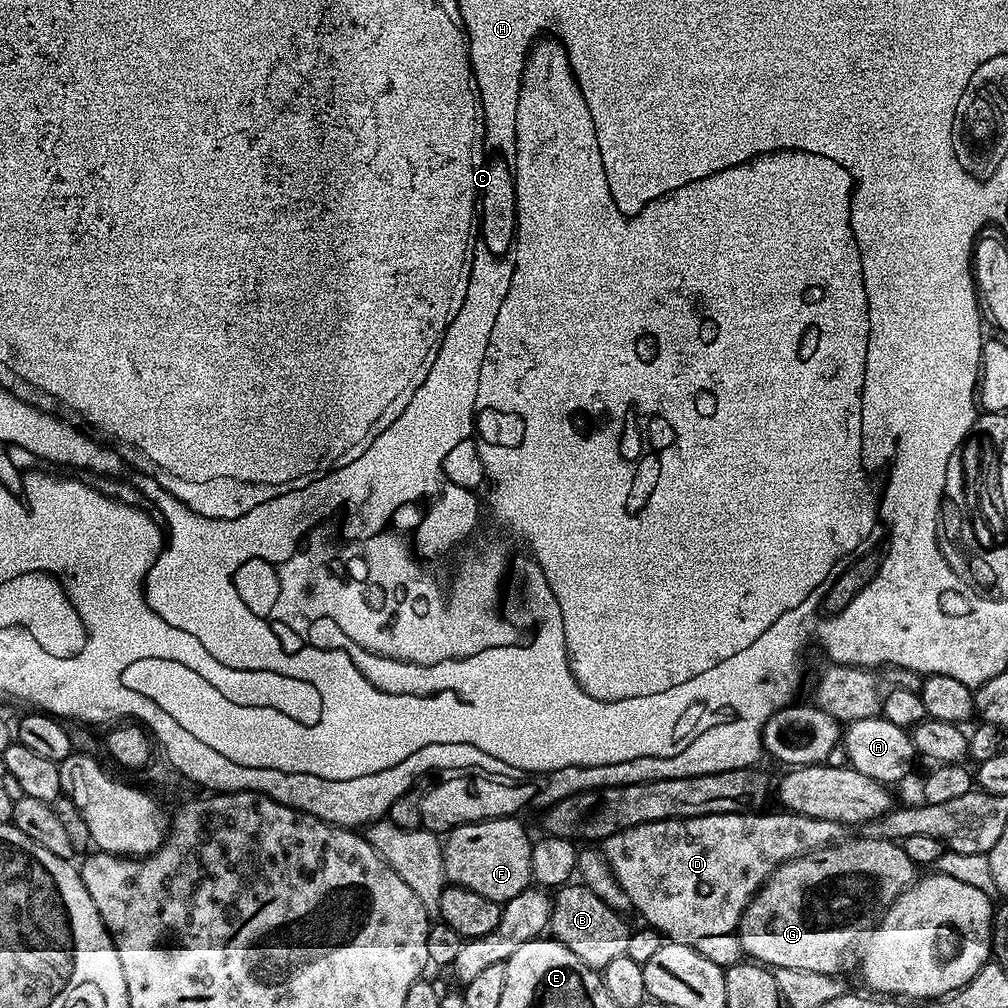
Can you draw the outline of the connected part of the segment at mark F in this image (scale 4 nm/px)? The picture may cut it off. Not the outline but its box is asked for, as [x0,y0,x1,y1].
[443,817,533,904]

